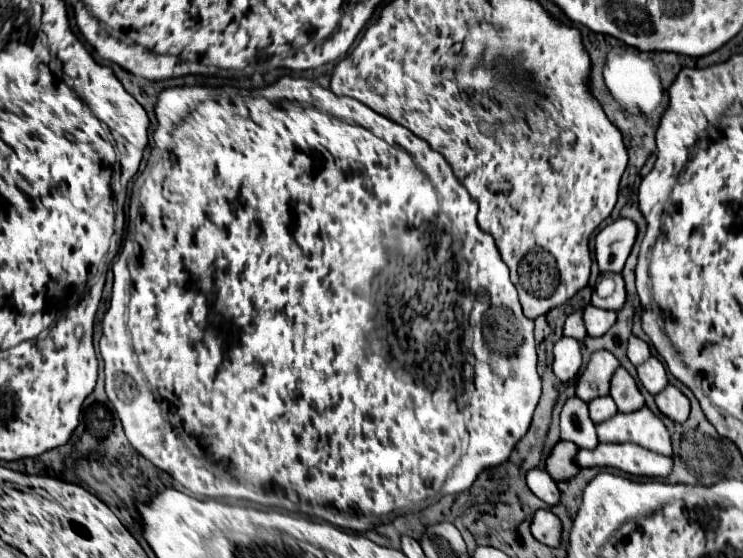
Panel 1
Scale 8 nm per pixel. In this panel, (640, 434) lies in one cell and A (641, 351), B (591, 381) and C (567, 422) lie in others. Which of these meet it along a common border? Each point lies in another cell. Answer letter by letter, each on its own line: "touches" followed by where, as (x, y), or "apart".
A: apart
B: apart
C: touches (597, 434)

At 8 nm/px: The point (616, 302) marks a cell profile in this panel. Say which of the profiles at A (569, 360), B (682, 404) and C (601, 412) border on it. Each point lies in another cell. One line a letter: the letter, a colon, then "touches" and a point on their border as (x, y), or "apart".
A: apart
B: apart
C: apart

